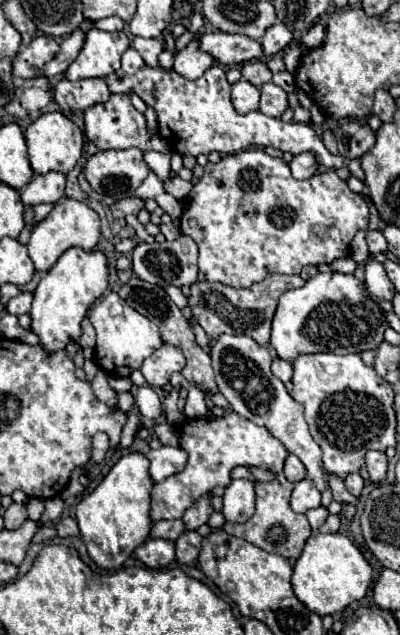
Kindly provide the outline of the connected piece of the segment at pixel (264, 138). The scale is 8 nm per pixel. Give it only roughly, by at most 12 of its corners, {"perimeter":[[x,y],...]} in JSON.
{"perimeter":[[133,47],[107,79],[157,111],[181,155],[275,147],[339,169],[307,123],[239,115],[225,71],[189,81]]}

